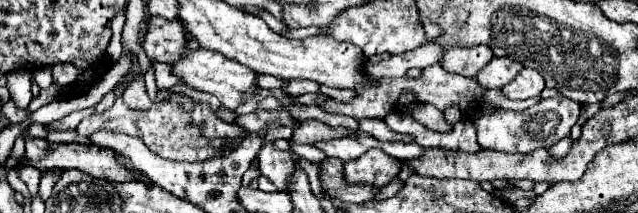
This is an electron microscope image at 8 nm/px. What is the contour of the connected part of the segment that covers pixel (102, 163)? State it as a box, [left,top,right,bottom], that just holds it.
[26,139,132,183]

